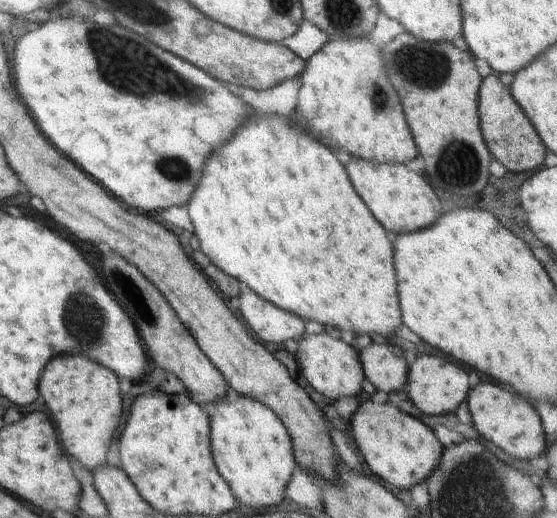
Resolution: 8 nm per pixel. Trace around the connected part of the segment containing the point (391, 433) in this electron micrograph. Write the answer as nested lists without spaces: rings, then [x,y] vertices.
[[[362,402],[352,414],[351,423],[355,443],[370,470],[378,479],[400,490],[412,490],[412,486],[426,482],[442,460],[444,447],[433,430],[420,422],[419,418],[402,412],[390,402]]]

